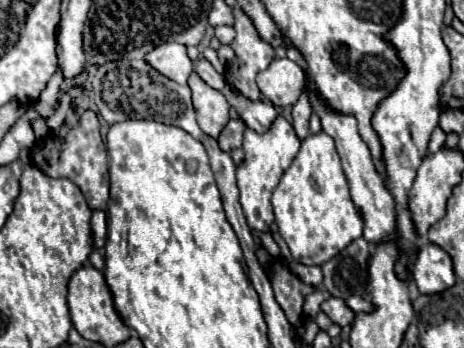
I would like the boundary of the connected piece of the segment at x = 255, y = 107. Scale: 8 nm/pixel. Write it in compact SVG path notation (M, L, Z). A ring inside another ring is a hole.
M229 85L222 90L222 93L227 96L229 106L233 106L237 110L239 118L243 120L243 124L247 128L259 132L259 134L267 132L269 126L273 124L273 120L277 118L277 110L269 102L263 102L263 100L253 102L249 98L245 98L241 92L233 90Z

